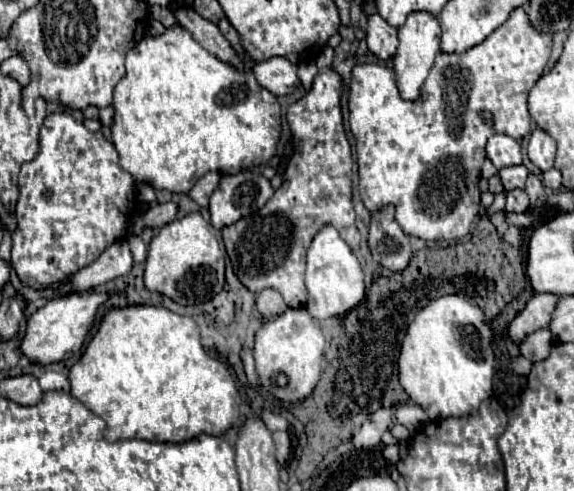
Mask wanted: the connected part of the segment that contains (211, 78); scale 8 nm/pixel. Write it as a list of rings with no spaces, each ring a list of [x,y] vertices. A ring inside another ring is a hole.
[[[169,28],[165,30],[165,34],[161,36],[147,36],[143,38],[133,50],[127,52],[125,58],[125,68],[127,74],[119,80],[119,84],[115,86],[113,92],[113,108],[115,108],[115,120],[113,120],[113,144],[119,152],[119,164],[123,170],[127,170],[137,182],[147,182],[151,184],[155,190],[169,190],[169,192],[189,192],[191,186],[195,184],[197,176],[203,176],[207,172],[219,172],[219,174],[239,174],[247,168],[255,168],[261,164],[267,164],[275,152],[277,152],[277,142],[281,138],[281,106],[277,102],[277,98],[267,92],[263,86],[259,86],[259,82],[255,80],[255,74],[247,68],[239,70],[233,64],[227,64],[223,60],[219,60],[215,54],[207,52],[193,36],[191,32],[187,32],[185,28]]]

